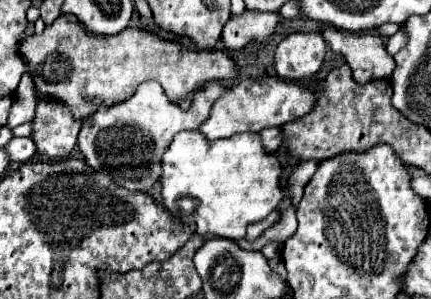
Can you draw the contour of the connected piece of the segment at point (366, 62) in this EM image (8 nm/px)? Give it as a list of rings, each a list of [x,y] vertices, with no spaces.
[[[325,27],[323,39],[331,45],[333,51],[341,53],[347,59],[349,67],[353,69],[353,79],[361,85],[375,79],[389,79],[395,69],[395,61],[385,51],[385,45],[379,35],[353,35],[337,31],[333,27]]]

